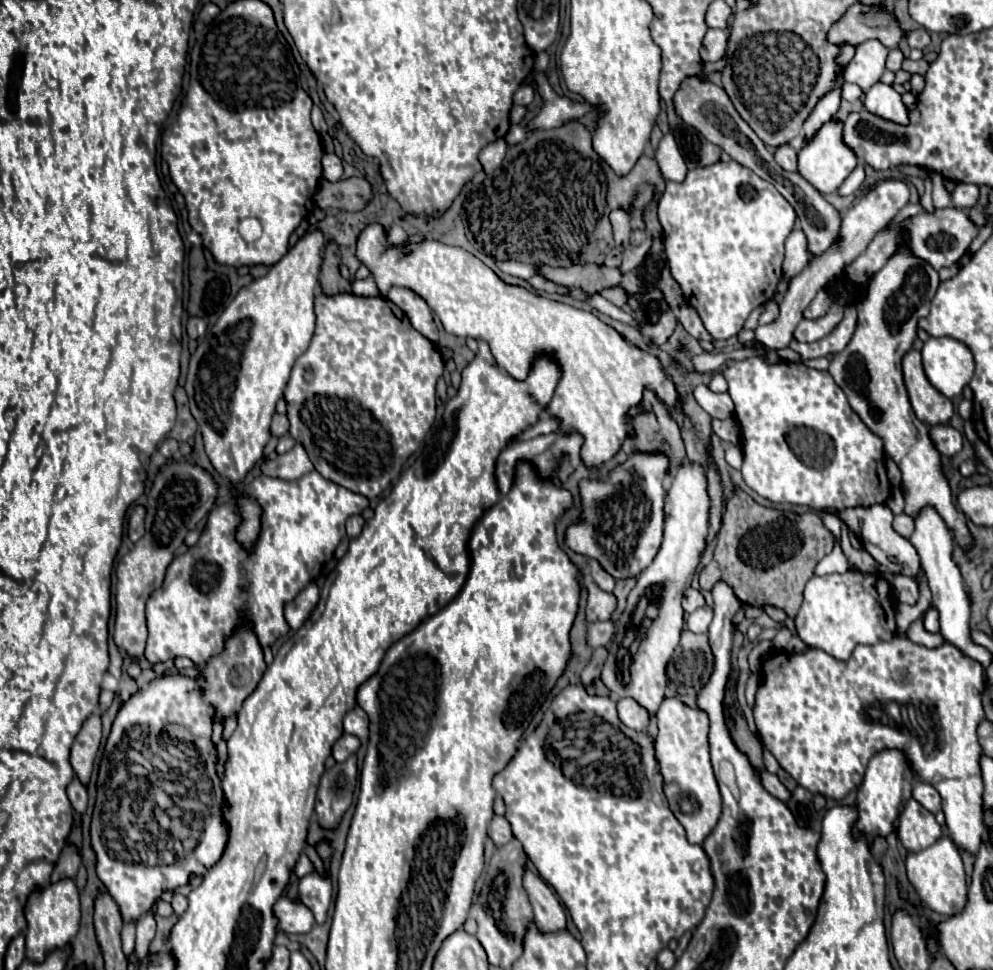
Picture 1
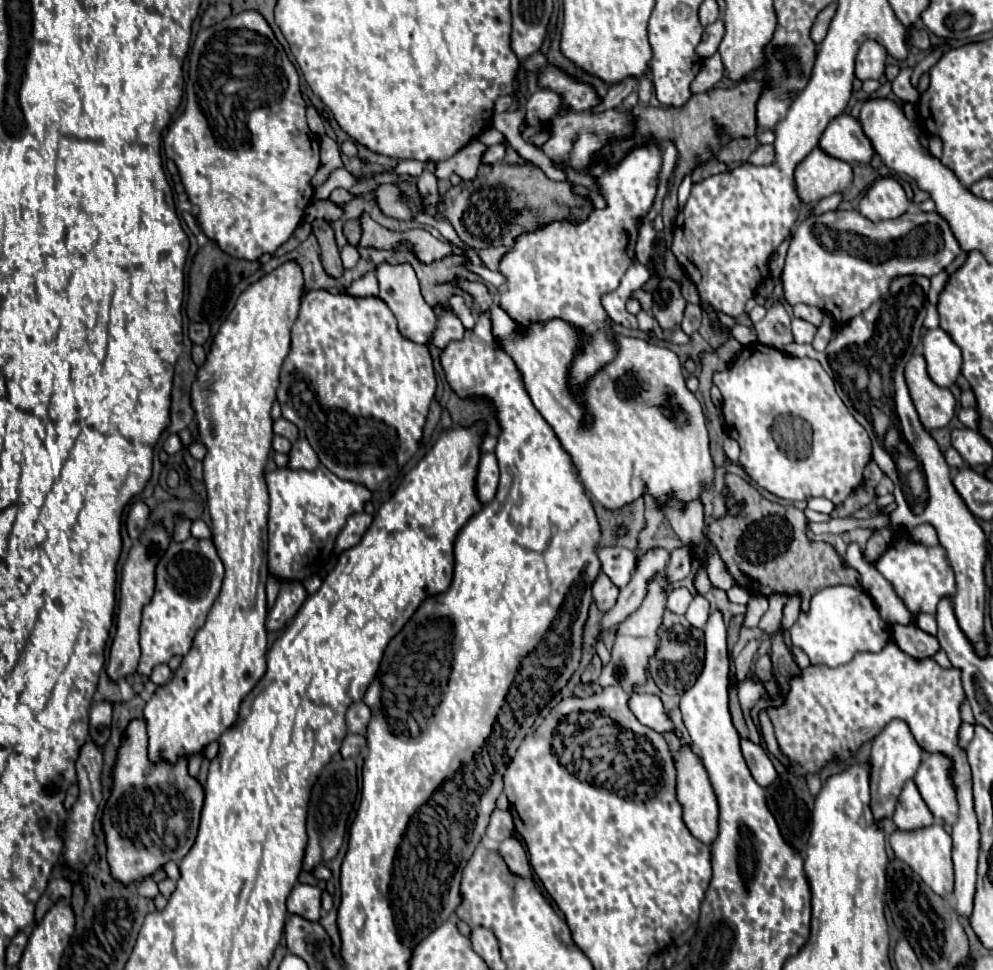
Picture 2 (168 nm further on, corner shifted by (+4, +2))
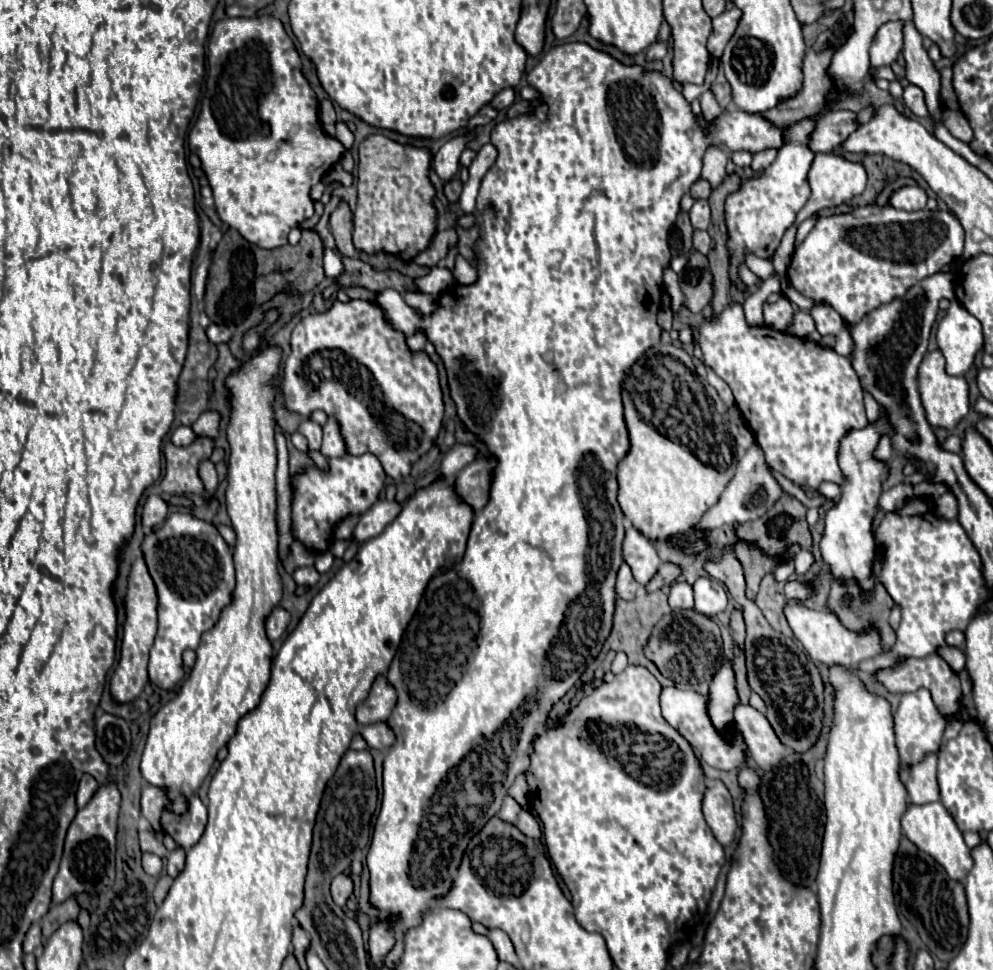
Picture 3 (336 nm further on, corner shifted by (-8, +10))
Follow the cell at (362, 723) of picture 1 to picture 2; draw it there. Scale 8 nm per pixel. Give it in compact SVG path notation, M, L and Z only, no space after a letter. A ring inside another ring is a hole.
M356 702L346 712L346 724L348 732L354 734L366 734L366 726L370 722L370 708L364 702Z

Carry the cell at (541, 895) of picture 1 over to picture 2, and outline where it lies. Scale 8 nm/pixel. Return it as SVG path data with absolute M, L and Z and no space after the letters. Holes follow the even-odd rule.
M508 836L508 840L504 840L500 846L498 846L502 858L508 862L510 870L518 876L526 876L530 878L532 872L530 872L530 862L528 862L528 854L522 846L522 842L514 836Z

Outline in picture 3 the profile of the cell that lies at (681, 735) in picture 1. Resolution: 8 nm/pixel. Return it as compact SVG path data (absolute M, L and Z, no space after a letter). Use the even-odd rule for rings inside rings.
M714 780L714 784L704 792L704 802L702 802L702 812L712 828L716 840L722 846L728 846L734 840L736 834L736 816L734 816L734 804L732 796L726 790L722 780Z

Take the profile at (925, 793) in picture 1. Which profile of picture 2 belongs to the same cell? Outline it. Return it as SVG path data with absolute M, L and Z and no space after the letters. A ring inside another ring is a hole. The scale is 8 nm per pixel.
M924 752L914 782L934 818L952 826L958 816L956 786L952 784L952 760L940 752Z

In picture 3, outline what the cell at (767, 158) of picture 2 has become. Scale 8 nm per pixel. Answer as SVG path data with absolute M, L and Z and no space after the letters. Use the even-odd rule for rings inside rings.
M766 148L766 150L760 150L760 152L756 152L754 154L754 160L752 160L752 170L754 172L762 172L764 168L768 168L774 160L776 160L776 154L778 154L778 150L774 150L774 148Z

